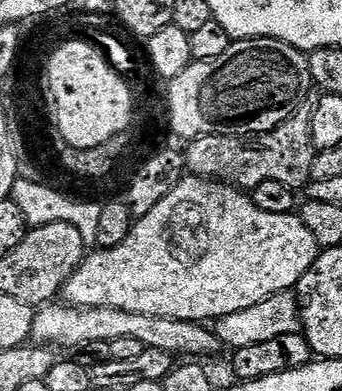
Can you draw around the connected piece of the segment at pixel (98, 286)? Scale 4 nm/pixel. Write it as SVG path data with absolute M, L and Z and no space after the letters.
M187 177L180 181L180 185L176 185L176 189L172 189L172 193L168 193L168 197L164 197L164 201L160 201L160 205L156 205L156 209L152 209L152 213L141 216L135 222L134 228L130 230L128 237L119 247L98 249L95 252L95 255L94 252L87 254L79 265L78 271L65 285L64 299L71 307L111 307L122 309L124 313L144 313L148 317L213 321L228 313L240 313L244 309L249 309L251 305L272 297L272 293L294 291L298 282L304 277L304 273L308 273L310 266L318 260L320 248L316 237L308 233L308 225L304 225L304 221L297 214L264 213L264 209L257 207L253 198L239 188L230 187L226 183L216 183L212 179Z

